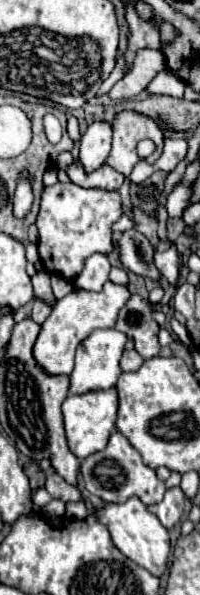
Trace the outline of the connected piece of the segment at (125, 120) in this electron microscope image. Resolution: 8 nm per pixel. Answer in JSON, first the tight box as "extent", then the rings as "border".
{"extent":[107,111,163,175],"border":[[[121,111],[113,121],[113,149],[109,153],[107,165],[123,175],[129,175],[137,165],[137,143],[143,139],[155,141],[157,149],[149,157],[149,163],[155,163],[163,151],[161,129],[145,115]]]}

